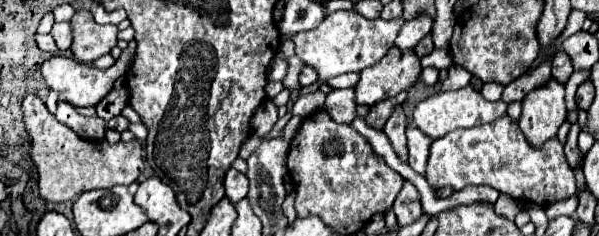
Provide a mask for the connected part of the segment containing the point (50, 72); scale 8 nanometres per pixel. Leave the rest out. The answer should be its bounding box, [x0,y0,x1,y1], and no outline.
[41,41,137,107]

